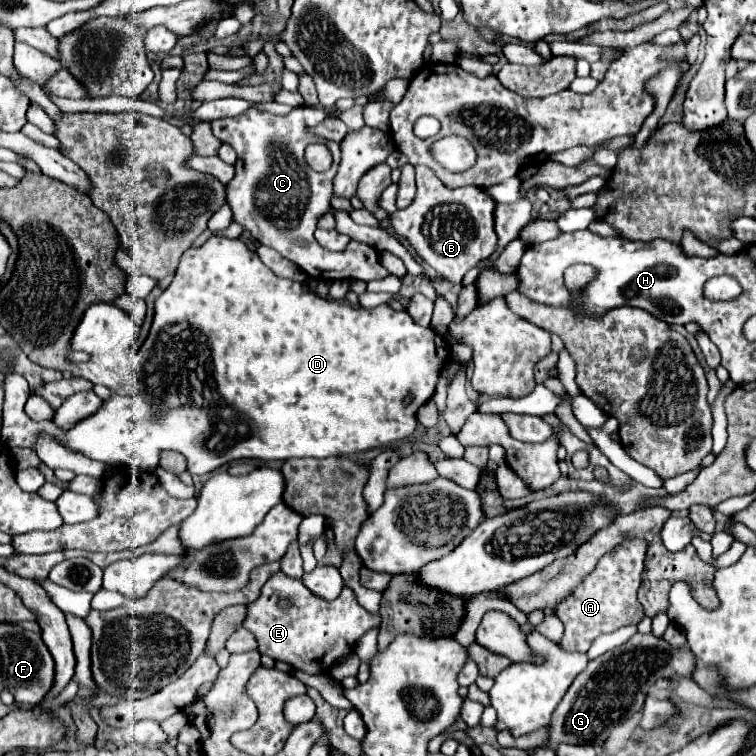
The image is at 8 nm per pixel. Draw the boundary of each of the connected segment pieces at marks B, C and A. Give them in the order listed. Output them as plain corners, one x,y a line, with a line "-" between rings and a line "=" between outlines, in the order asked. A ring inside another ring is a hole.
416,166
416,198
412,204
404,210
396,210
390,216
392,228
396,230
398,236
406,238
410,246
416,250
416,254
432,266
442,278
446,278
450,284
458,286
464,274
472,268
478,266
480,260
488,258
496,250
496,232
494,232
494,210
496,202
488,196
488,192
480,186
462,186
462,188
446,188
430,168
426,166
=
300,106
286,116
248,110
240,116
212,122
214,136
238,152
236,176
226,184
234,222
242,224
260,244
274,248
316,280
368,282
386,278
388,270
380,266
376,248
351,240
342,252
332,252
322,248
314,238
318,218
330,210
332,178
340,162
340,148
336,142
324,142
304,132
306,126
316,126
324,118
324,110
-
312,142
324,142
334,156
332,168
322,174
310,170
304,162
304,148
=
626,538
612,552
604,554
594,572
590,572
584,582
564,602
556,606
556,616
566,628
560,640
564,648
588,652
588,648
600,634
614,632
628,624
638,624
644,618
636,594
640,588
640,574
644,568
646,550
648,542
644,538

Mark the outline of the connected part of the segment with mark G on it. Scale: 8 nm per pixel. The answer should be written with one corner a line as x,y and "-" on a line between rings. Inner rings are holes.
636,632
626,644
588,662
588,666
574,678
566,696
552,714
548,740
544,746
554,748
562,742
570,744
602,744
614,726
636,714
648,694
650,684
658,678
692,678
696,670
696,654
686,648
674,648
664,638

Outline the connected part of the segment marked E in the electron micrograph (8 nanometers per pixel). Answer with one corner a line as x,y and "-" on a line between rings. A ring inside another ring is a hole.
284,572
272,574
262,586
258,600
246,608
244,628
256,636
260,654
286,662
308,674
328,672
338,658
354,652
354,644
366,630
380,624
378,616
366,612
356,602
352,588
344,586
336,600
324,602
322,598
316,598
302,580
290,578

